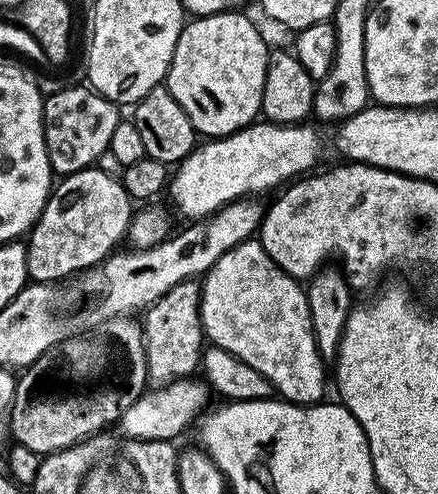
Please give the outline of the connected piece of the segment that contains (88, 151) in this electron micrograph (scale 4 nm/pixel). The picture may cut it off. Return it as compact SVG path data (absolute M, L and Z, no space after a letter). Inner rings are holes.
M90 85L67 86L43 99L43 127L51 169L56 175L66 176L87 167L94 167L102 154L111 149L113 131L121 121L121 110L116 103L101 96Z

